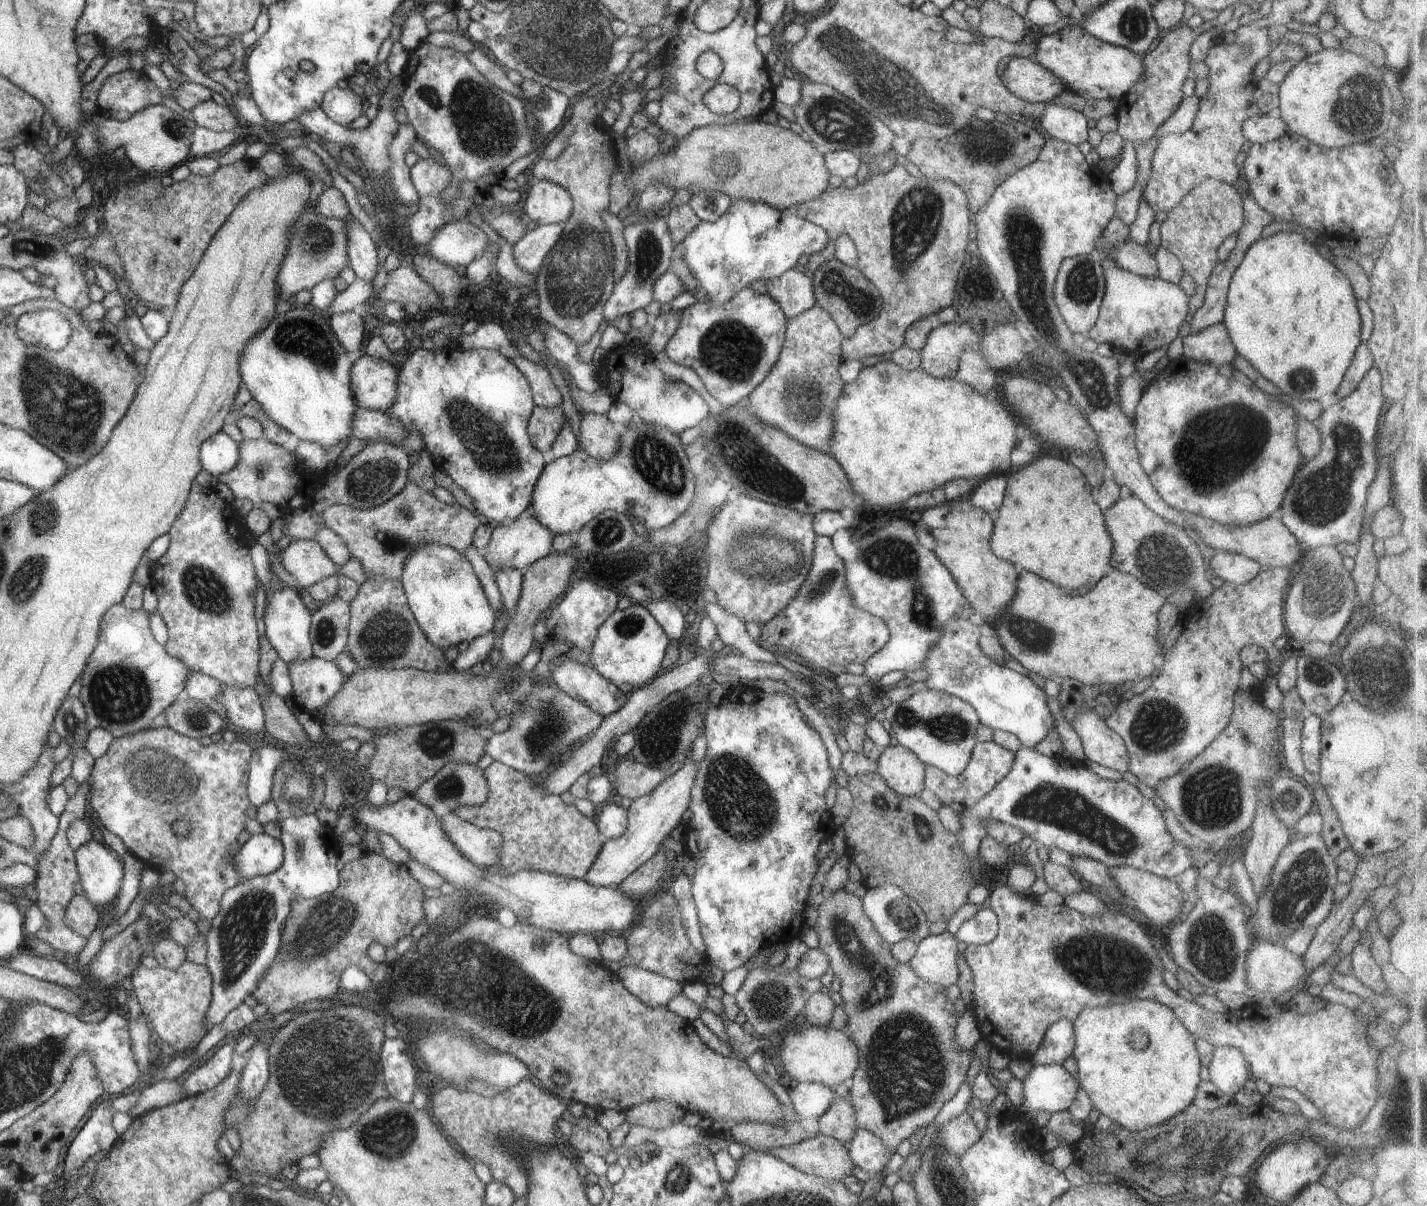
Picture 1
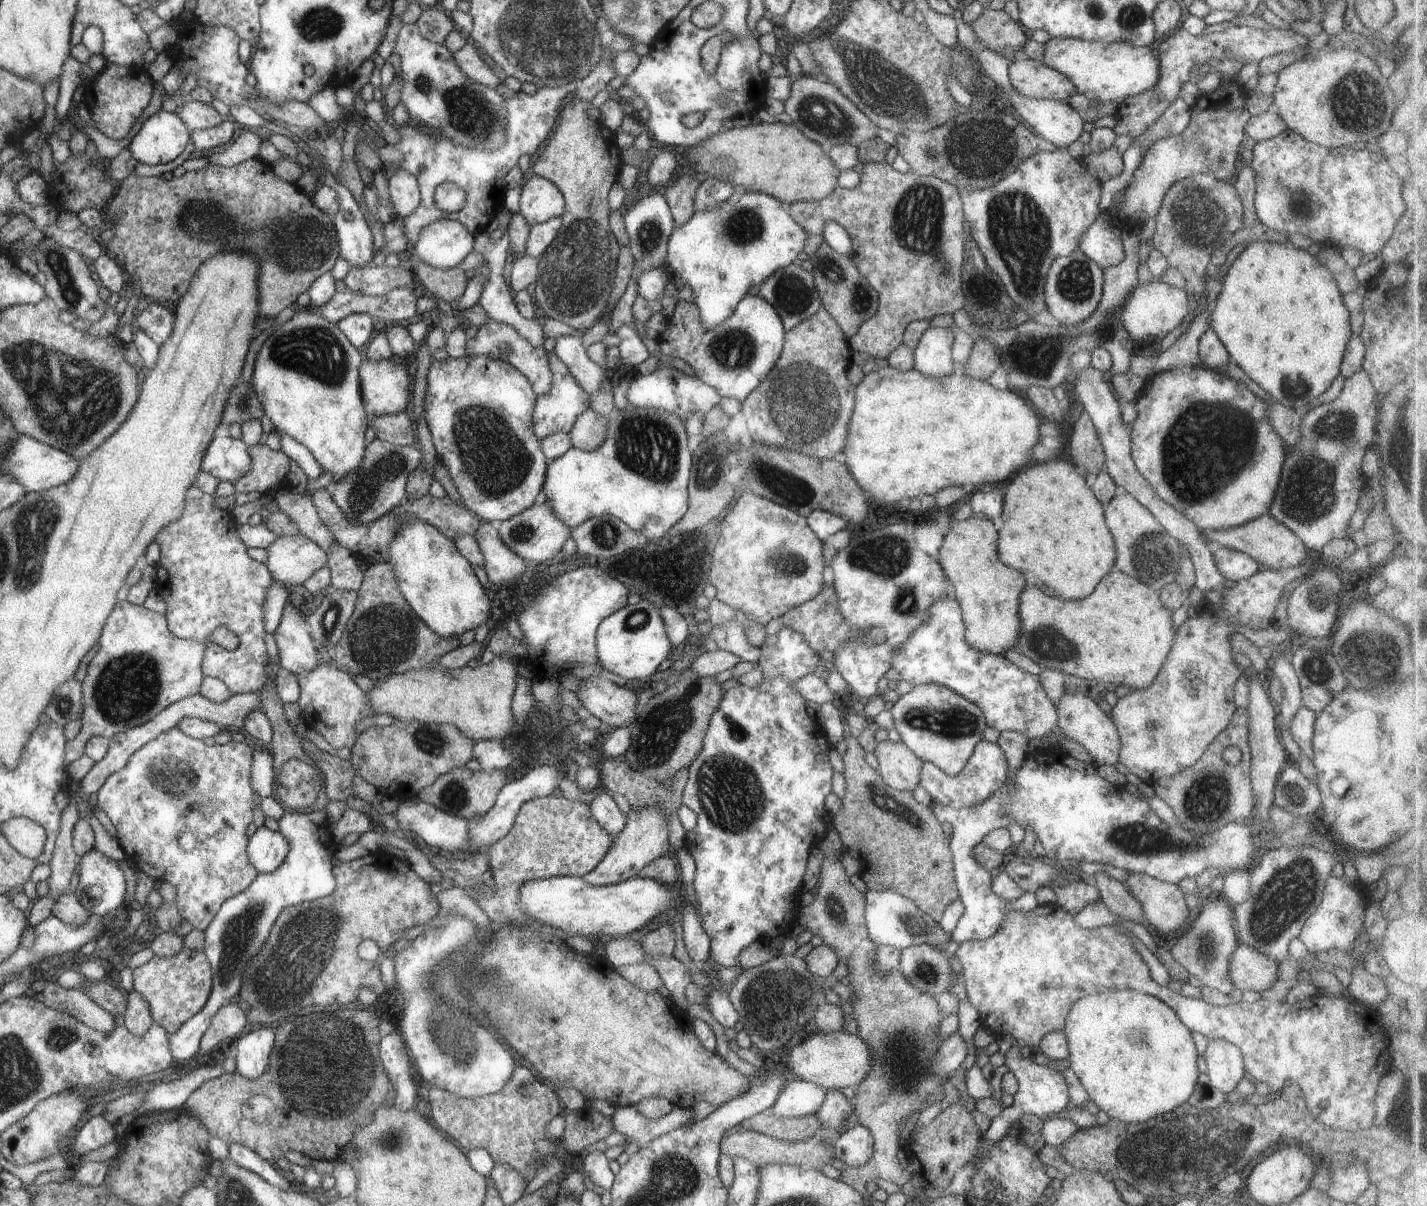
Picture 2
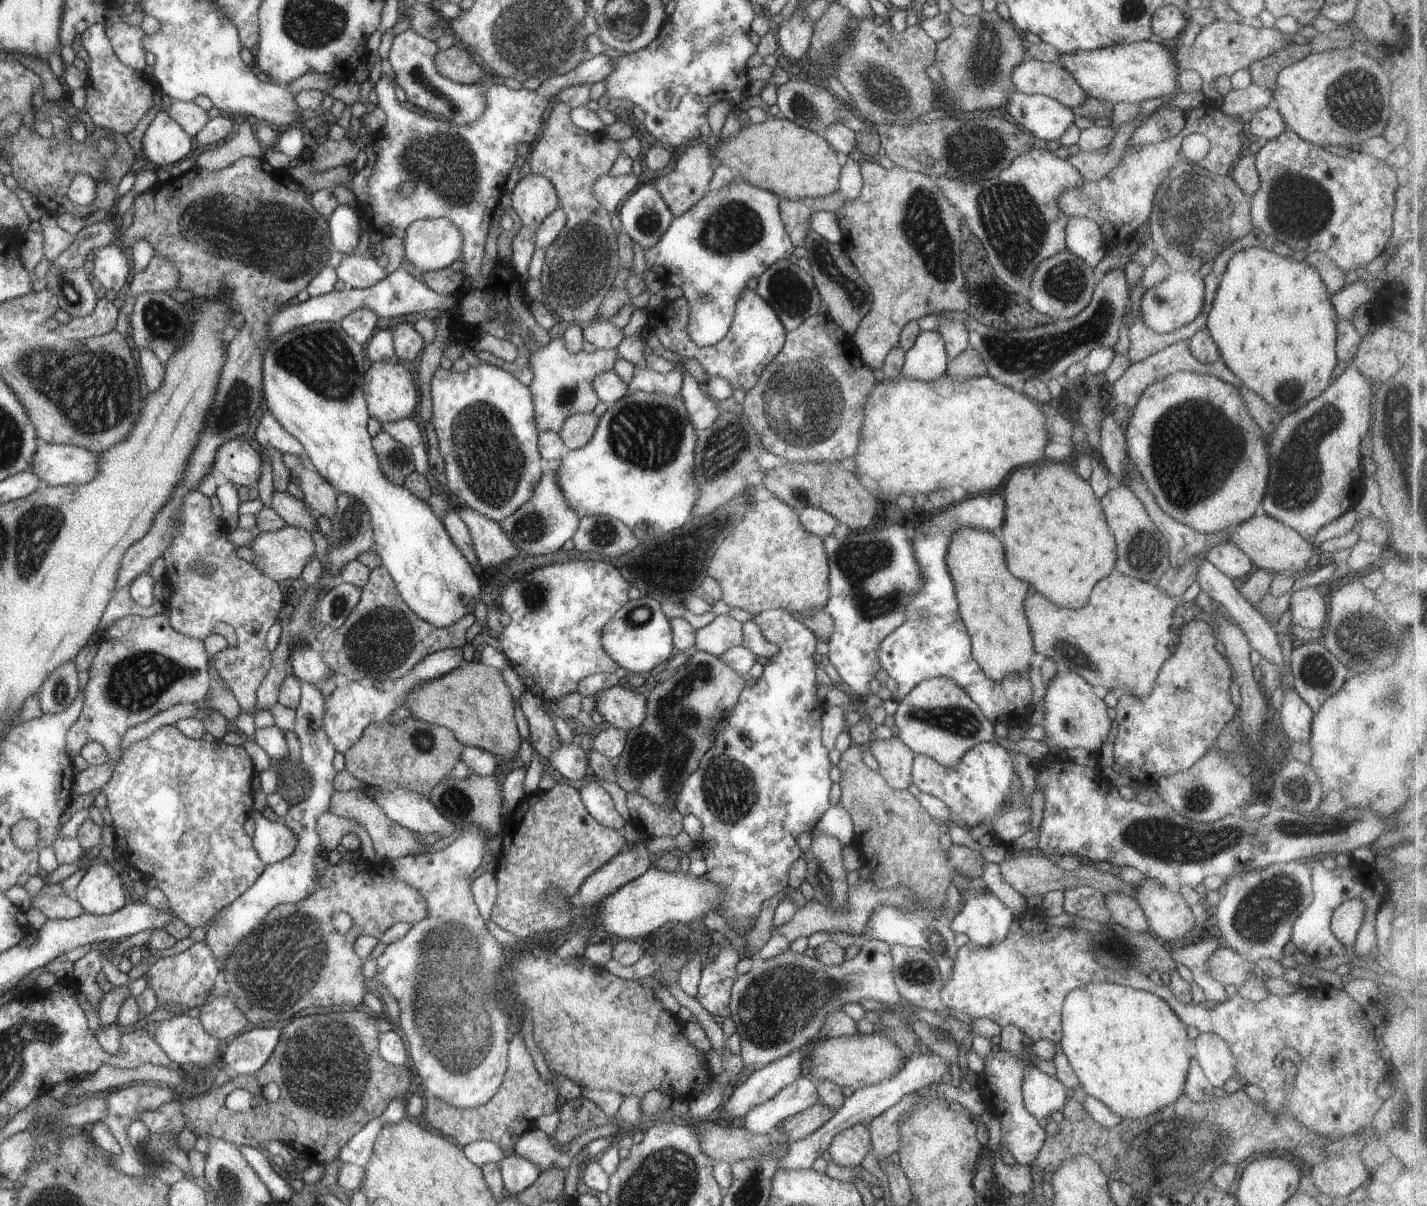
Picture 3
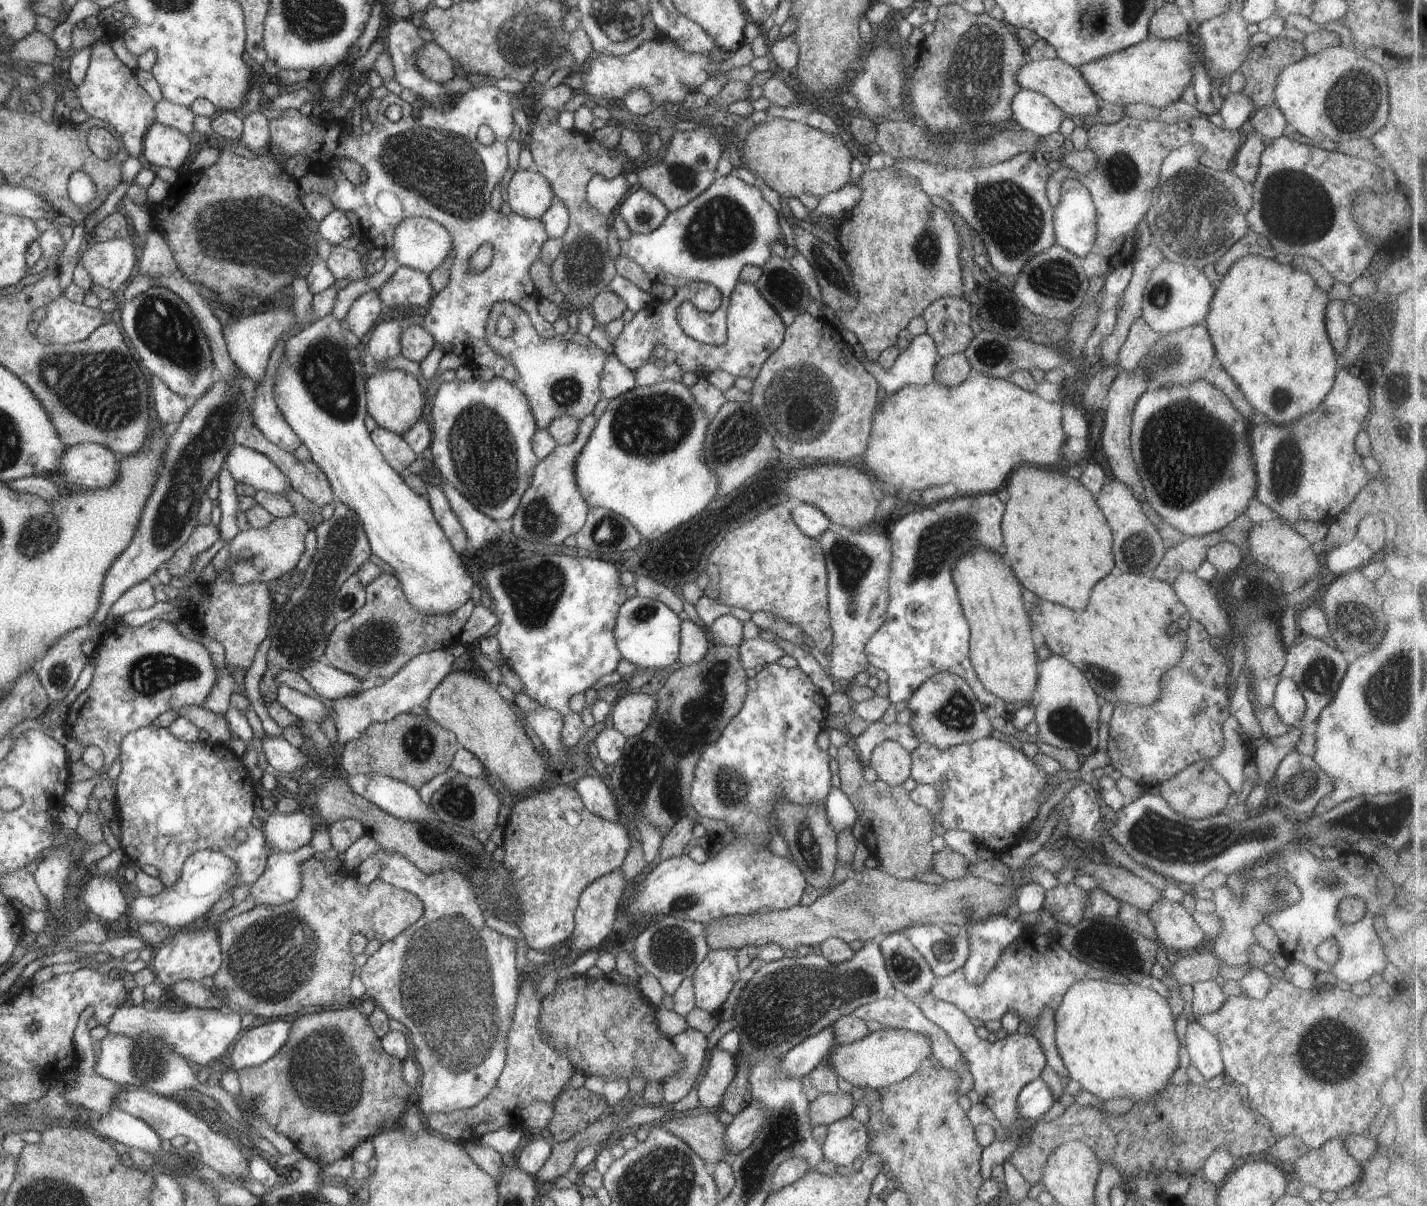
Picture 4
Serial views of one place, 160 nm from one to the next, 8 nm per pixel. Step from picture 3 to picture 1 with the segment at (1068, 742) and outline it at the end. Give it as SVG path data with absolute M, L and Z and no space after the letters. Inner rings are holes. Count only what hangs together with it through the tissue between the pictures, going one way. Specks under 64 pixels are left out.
M1082 711L1072 722L1088 760L1116 772L1129 771L1129 754L1121 739L1095 712Z

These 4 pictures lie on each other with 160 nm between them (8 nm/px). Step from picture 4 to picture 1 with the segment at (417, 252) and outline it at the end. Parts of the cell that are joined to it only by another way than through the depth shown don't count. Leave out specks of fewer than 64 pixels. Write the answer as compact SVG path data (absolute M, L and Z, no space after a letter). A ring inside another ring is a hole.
M454 220L441 226L429 242L428 254L457 269L480 258L491 245L483 229L469 220Z

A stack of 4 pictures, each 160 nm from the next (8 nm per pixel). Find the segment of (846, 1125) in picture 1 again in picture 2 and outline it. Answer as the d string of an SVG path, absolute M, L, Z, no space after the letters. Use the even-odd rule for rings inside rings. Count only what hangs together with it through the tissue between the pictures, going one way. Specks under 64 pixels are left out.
M834 1090L827 1091L826 1098L822 1102L822 1106L816 1114L816 1118L820 1120L822 1128L834 1128L844 1133L846 1128L842 1128L848 1120L848 1116L852 1114L854 1104L842 1092Z

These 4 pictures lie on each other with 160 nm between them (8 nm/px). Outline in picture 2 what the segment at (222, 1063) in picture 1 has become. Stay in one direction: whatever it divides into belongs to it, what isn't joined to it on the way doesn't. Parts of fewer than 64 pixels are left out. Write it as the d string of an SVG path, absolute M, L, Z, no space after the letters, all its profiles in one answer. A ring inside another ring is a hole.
M212 1059L210 1064L200 1066L196 1070L192 1070L190 1074L178 1078L178 1080L162 1082L154 1090L145 1092L144 1102L130 1114L118 1118L115 1123L115 1132L121 1138L126 1132L126 1126L130 1122L134 1122L136 1118L140 1118L142 1114L150 1114L150 1112L172 1112L172 1110L181 1109L184 1102L188 1100L190 1094L194 1090L198 1090L204 1082L214 1080L225 1074L223 1064L218 1064Z

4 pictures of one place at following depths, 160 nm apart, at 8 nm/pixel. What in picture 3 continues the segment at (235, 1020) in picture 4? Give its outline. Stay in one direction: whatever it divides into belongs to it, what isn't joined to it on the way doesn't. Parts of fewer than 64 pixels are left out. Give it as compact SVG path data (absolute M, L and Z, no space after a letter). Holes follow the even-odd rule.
M195 1013L174 1016L171 1019L160 1020L160 1022L142 1022L140 1027L145 1028L152 1034L152 1038L158 1042L160 1048L172 1061L179 1065L189 1065L208 1068L218 1055L220 1038L210 1036L204 1031L198 1016Z

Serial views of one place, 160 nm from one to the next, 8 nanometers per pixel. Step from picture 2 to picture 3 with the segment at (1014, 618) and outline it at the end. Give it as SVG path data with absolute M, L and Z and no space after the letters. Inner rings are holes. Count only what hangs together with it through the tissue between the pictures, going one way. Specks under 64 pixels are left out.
M962 528L952 536L946 565L954 582L961 620L971 639L972 657L982 672L994 682L1002 682L1010 674L1027 675L1035 653L1024 611L1030 584L1010 573L1000 540L988 530Z

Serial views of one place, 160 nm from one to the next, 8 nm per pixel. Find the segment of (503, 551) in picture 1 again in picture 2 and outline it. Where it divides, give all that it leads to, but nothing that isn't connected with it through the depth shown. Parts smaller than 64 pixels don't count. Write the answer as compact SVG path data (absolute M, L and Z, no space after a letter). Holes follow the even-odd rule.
M545 497L510 520L497 524L497 527L504 544L515 554L527 562L538 562L538 564L550 560L562 548L562 544L570 538L570 526L556 516L556 512L552 510L552 506L548 504Z

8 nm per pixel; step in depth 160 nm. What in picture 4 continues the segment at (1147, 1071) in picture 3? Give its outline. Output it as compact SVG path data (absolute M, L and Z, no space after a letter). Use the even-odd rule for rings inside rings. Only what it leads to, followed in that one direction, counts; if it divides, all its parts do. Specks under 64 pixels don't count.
M1089 979L1075 983L1064 994L1060 1007L1055 1011L1055 1042L1058 1053L1066 1066L1069 1073L1069 1079L1079 1082L1083 1090L1092 1093L1098 1097L1100 1101L1108 1103L1116 1098L1129 1098L1134 1101L1148 1102L1150 1098L1154 1098L1156 1094L1160 1094L1166 1084L1169 1084L1170 1076L1176 1072L1178 1068L1179 1056L1178 1048L1180 1042L1176 1036L1175 1020L1170 1006L1165 998L1157 994L1153 989L1143 988L1142 986L1134 983L1129 984L1115 984L1114 982L1103 981L1102 979Z

